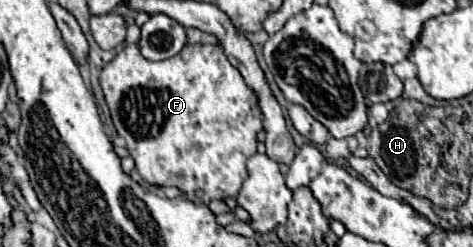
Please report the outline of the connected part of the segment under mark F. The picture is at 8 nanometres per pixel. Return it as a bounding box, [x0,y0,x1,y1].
[99,45,261,205]

